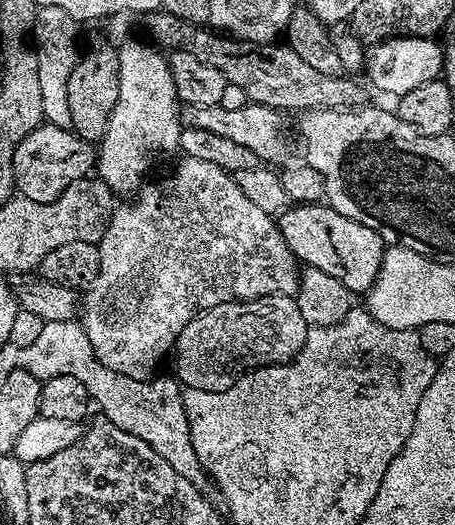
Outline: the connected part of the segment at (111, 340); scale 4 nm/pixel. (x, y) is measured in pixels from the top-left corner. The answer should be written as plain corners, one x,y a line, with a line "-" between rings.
186,156
180,159
172,174
167,174
156,182
144,181
134,195
135,202
129,203
128,206
120,205
111,215
111,223
105,228
105,236
97,243
101,268
97,272
97,278
91,286
86,287
81,298
81,325
85,336
89,336
95,355
99,357
101,364
113,368
113,372
121,372
130,378
150,379
158,371
155,369
158,368
159,361
174,351
177,336
183,331
185,324
189,324
203,311
211,310
222,302
260,298
266,294
294,295
299,289
301,266
289,244
283,239
278,221
261,208
257,208
257,204
253,204
249,196
245,196
238,177
234,173
222,170
217,164
209,164
209,160
197,160

